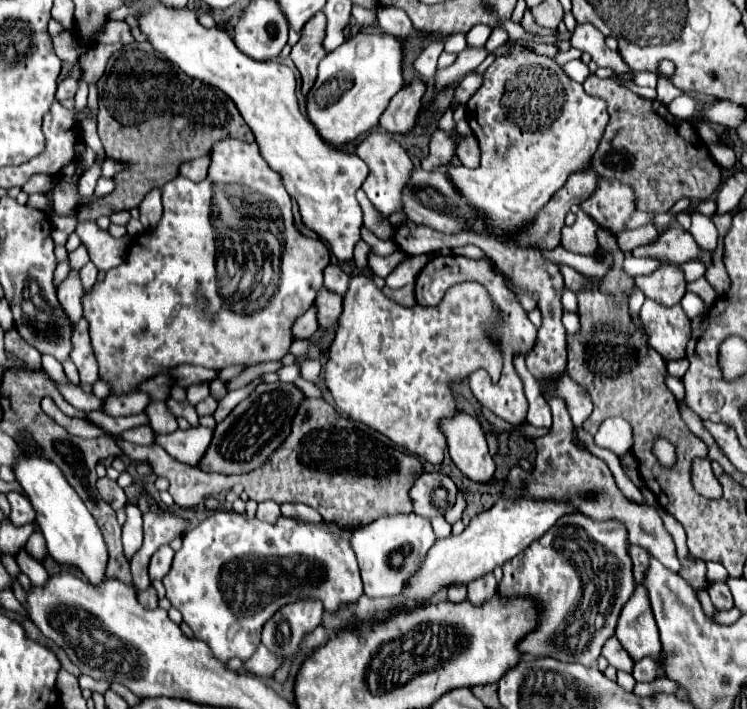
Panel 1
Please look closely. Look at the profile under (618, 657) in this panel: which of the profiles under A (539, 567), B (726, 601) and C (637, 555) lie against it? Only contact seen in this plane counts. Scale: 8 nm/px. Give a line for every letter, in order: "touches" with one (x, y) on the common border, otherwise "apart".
A: touches (605, 642)
B: apart
C: apart

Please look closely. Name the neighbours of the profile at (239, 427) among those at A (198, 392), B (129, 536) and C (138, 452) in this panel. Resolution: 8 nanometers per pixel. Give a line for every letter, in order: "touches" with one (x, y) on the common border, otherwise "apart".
A: apart
B: apart
C: touches (212, 473)

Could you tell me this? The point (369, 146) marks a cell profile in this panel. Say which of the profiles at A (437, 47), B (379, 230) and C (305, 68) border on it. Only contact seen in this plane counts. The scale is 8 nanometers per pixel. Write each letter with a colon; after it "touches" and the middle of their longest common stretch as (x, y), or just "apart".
A: apart
B: touches (373, 204)
C: apart

